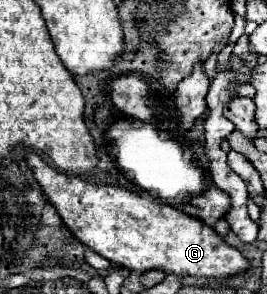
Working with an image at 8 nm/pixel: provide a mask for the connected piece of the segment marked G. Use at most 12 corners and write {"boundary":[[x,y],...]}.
{"boundary":[[24,152],[64,226],[112,264],[226,278],[248,260],[170,204]]}

